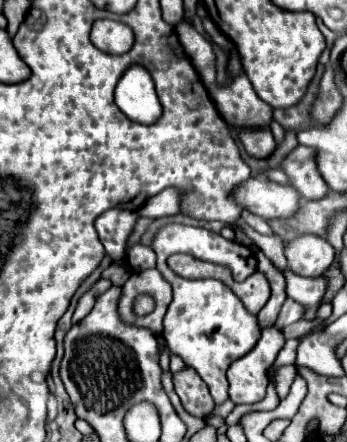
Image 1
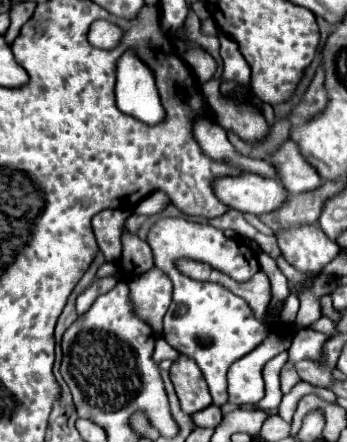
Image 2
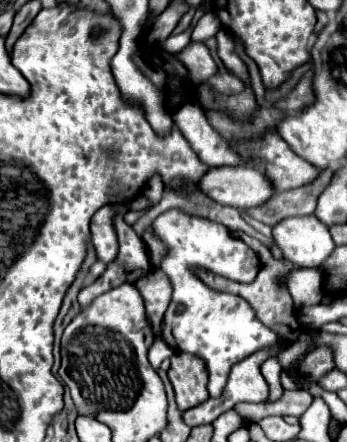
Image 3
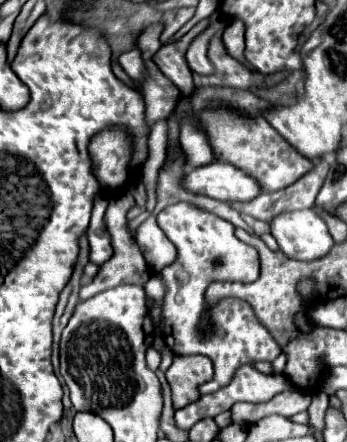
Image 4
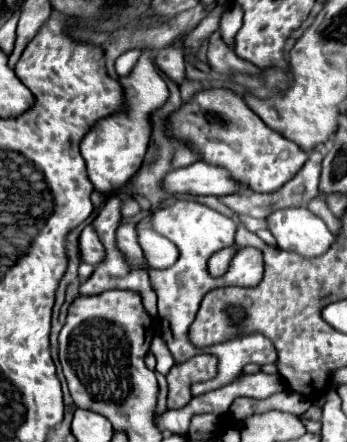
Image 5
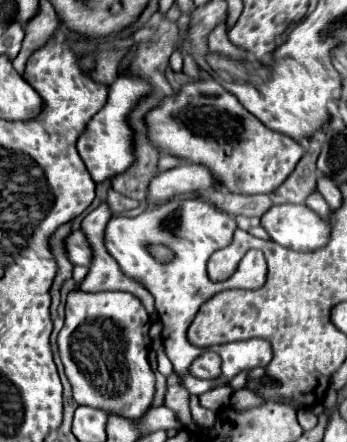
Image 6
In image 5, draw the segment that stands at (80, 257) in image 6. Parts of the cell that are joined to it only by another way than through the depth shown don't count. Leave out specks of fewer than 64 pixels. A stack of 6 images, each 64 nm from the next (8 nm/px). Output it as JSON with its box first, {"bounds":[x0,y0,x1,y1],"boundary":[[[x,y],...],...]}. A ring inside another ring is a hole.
{"bounds":[78,226,104,266],"boundary":[[[86,226],[78,238],[78,246],[80,246],[80,258],[86,264],[96,266],[102,258],[104,258],[104,250],[100,240],[96,240],[96,232],[92,232],[92,226]]]}

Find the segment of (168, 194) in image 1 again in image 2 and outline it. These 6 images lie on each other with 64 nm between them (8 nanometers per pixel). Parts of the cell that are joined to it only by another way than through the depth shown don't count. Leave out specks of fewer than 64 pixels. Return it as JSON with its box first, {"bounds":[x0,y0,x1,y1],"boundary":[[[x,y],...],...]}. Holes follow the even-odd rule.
{"bounds":[134,191,170,216],"boundary":[[[156,191],[136,204],[134,206],[134,212],[144,216],[150,216],[150,214],[160,212],[168,202],[170,200],[168,200],[168,196],[164,192]]]}

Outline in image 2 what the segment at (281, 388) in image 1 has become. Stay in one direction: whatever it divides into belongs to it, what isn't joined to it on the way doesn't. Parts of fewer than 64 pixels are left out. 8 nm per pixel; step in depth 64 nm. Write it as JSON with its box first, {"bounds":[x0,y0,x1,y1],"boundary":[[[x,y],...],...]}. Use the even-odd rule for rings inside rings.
{"bounds":[280,364,300,394],"boundary":[[[286,364],[286,366],[282,368],[282,372],[280,372],[280,382],[282,382],[282,392],[284,392],[284,394],[288,394],[288,392],[300,382],[300,376],[296,374],[296,370],[294,370],[292,364]]]}

